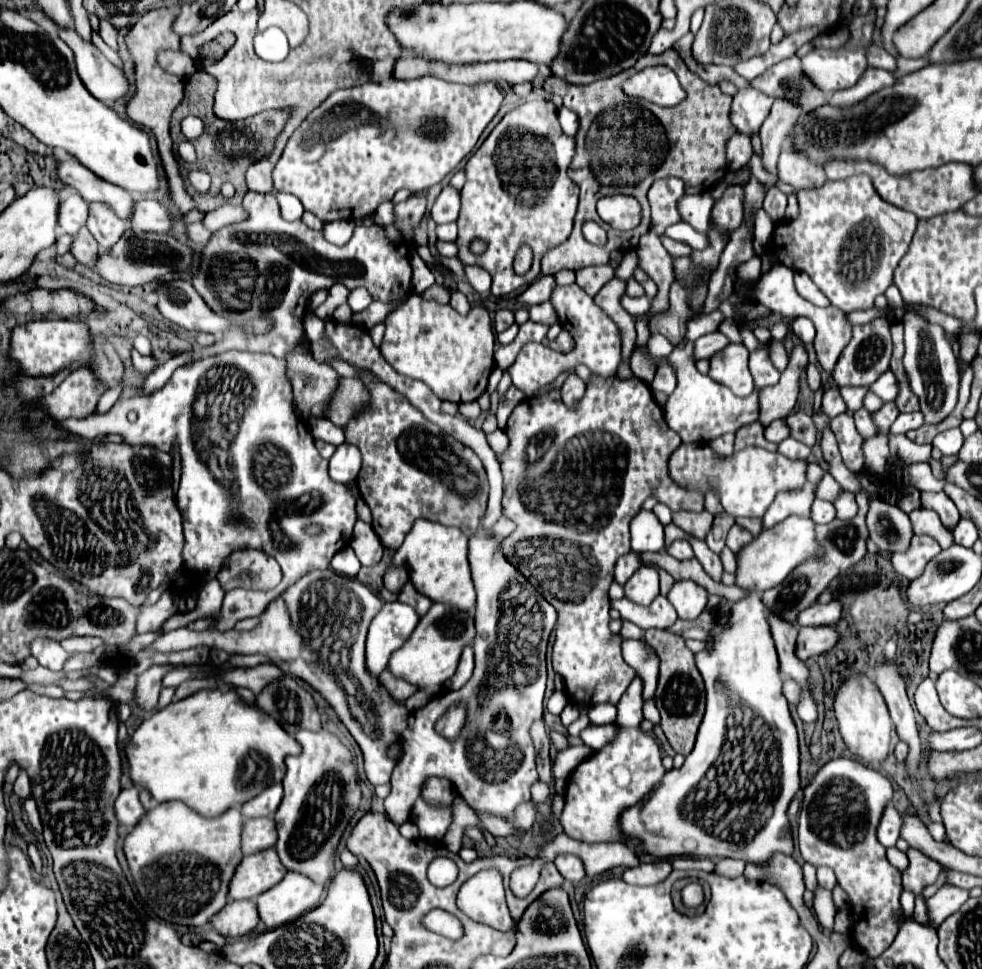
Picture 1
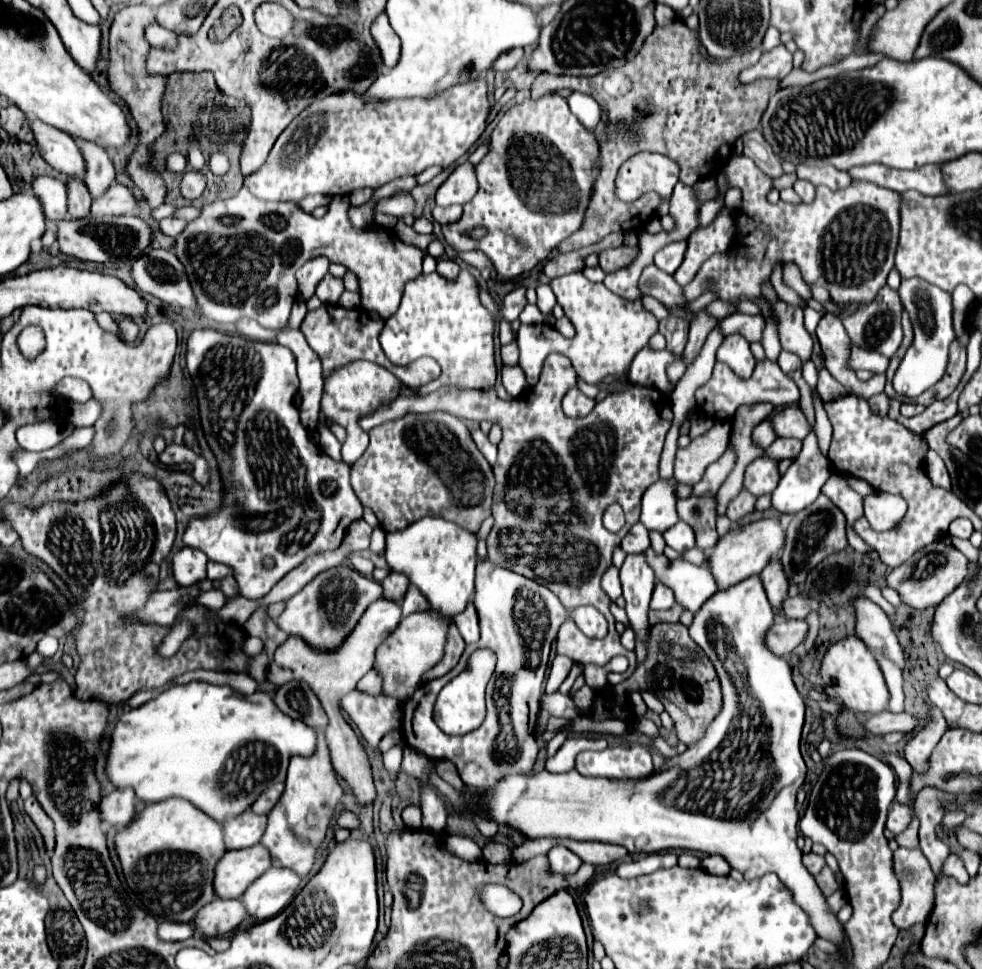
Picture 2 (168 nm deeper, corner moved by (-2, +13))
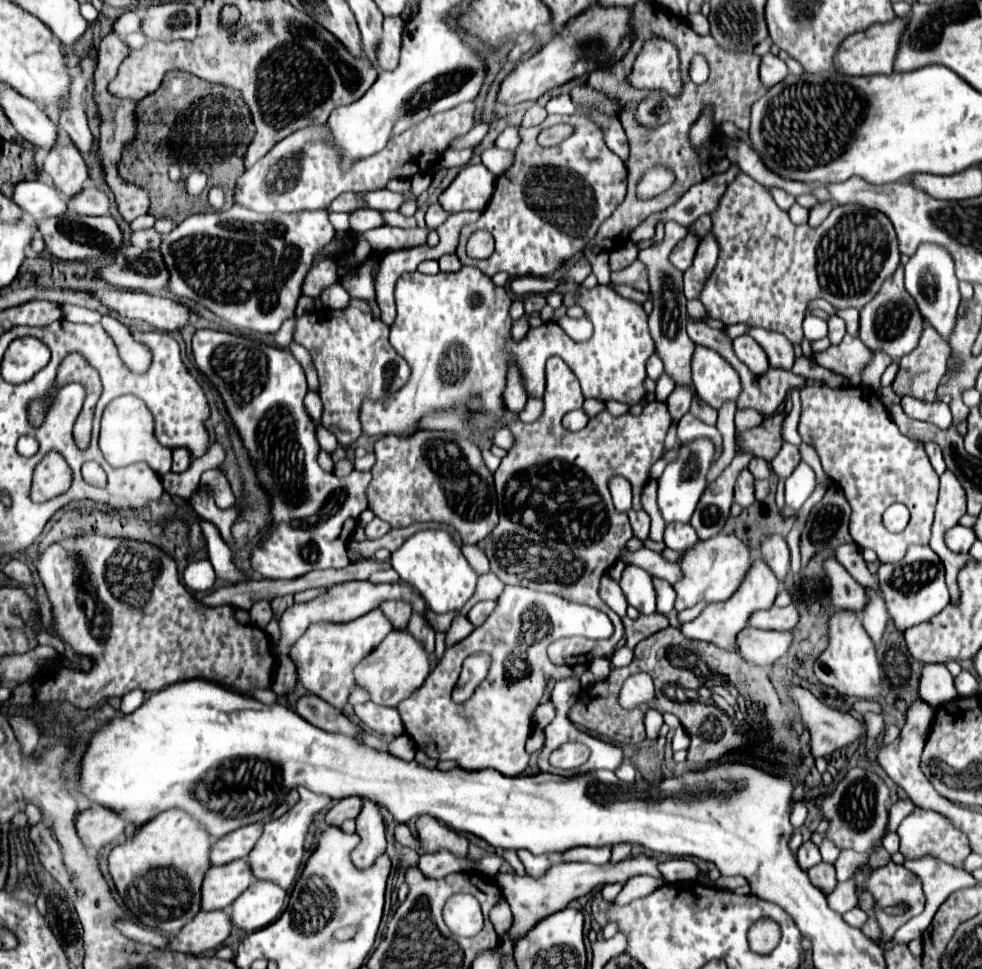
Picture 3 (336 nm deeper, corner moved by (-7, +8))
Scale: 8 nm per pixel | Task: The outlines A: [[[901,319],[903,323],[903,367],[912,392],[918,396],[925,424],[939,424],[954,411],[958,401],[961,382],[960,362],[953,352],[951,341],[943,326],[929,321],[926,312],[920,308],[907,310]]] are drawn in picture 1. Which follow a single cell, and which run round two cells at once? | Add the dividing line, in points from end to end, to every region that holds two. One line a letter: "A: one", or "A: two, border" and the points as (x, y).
A: one

